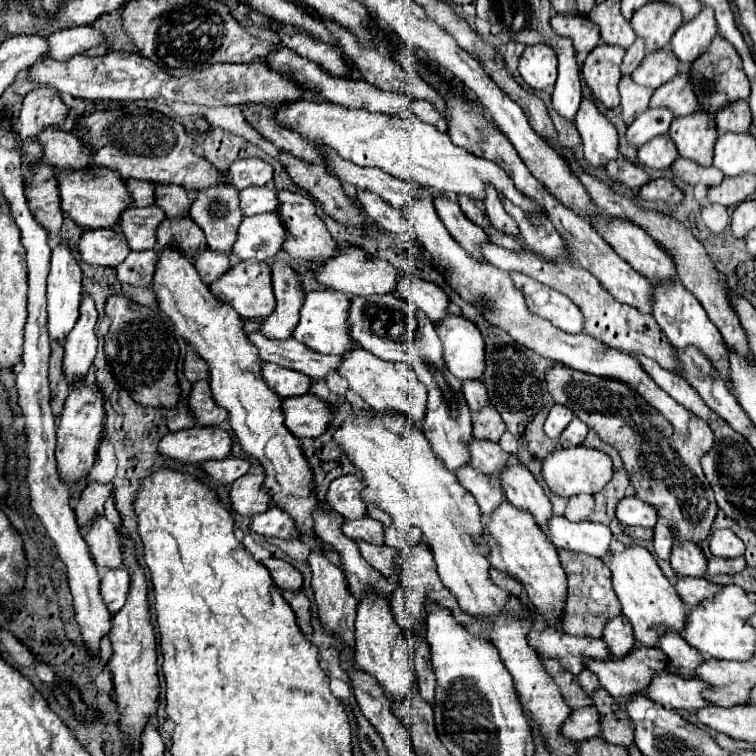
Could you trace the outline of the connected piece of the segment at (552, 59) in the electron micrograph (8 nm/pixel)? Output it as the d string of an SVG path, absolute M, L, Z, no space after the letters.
M527 45L519 59L523 81L535 89L547 89L557 79L557 55L549 45Z

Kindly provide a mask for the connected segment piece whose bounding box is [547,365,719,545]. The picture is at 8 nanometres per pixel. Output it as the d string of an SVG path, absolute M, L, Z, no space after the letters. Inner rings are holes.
M565 365L551 367L547 385L555 403L571 407L575 417L619 451L635 495L655 507L659 517L667 519L669 527L675 529L679 543L691 541L699 545L709 537L719 507L699 463L701 455L709 451L713 443L713 433L701 417L691 415L689 433L681 435L627 383L575 371Z

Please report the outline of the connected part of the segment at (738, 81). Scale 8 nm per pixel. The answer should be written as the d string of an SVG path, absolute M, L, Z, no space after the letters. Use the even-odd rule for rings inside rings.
M717 35L709 45L709 49L691 65L691 81L699 99L699 109L705 109L711 113L719 111L727 103L747 99L749 95L749 79L743 71L743 61L735 51L735 47L721 35Z

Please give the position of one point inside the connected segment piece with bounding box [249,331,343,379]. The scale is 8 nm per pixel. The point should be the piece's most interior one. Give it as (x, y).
(291, 353)

